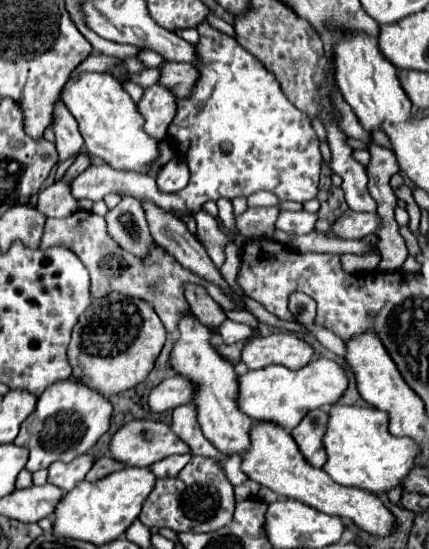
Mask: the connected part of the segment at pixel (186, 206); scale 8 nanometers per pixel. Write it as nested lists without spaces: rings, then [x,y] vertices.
[[[207,23],[197,25],[201,33],[201,41],[197,43],[199,59],[193,63],[201,71],[201,79],[195,85],[195,91],[189,99],[177,101],[177,115],[173,123],[169,125],[169,133],[173,135],[177,149],[185,153],[185,159],[191,169],[189,185],[177,193],[163,193],[159,191],[156,179],[151,175],[137,175],[137,173],[125,173],[117,169],[109,169],[107,165],[93,165],[81,175],[73,177],[73,195],[75,199],[89,199],[99,201],[107,193],[125,193],[133,195],[137,199],[151,199],[155,205],[163,207],[165,211],[173,213],[175,217],[183,217],[185,213],[195,215],[201,205],[209,199],[217,201],[219,197],[235,199],[235,197],[249,197],[257,191],[271,191],[279,197],[279,201],[297,201],[305,203],[317,197],[319,193],[319,173],[321,173],[321,151],[319,151],[319,139],[313,131],[307,115],[293,107],[283,91],[277,79],[273,79],[273,73],[249,51],[245,51],[235,37],[225,35]]]

